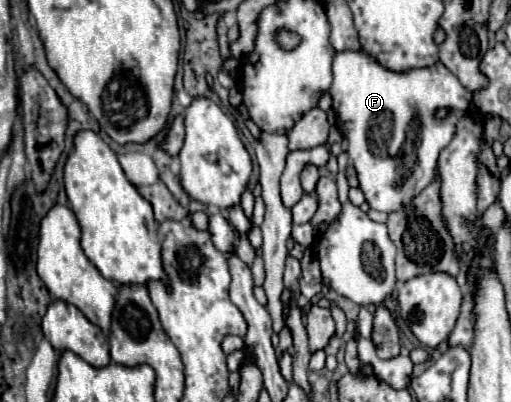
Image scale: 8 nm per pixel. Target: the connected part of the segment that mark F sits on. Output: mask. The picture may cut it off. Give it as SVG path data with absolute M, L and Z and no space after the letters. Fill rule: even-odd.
M343 50L333 56L333 82L329 94L343 128L347 128L347 152L357 170L359 188L363 190L369 206L383 212L399 210L403 202L407 202L407 196L413 198L433 180L439 152L453 140L457 120L465 114L465 110L469 110L473 98L473 94L463 88L441 62L427 68L393 72L381 66L373 56L365 54L365 50ZM441 108L445 108L447 114L437 118L437 110Z

